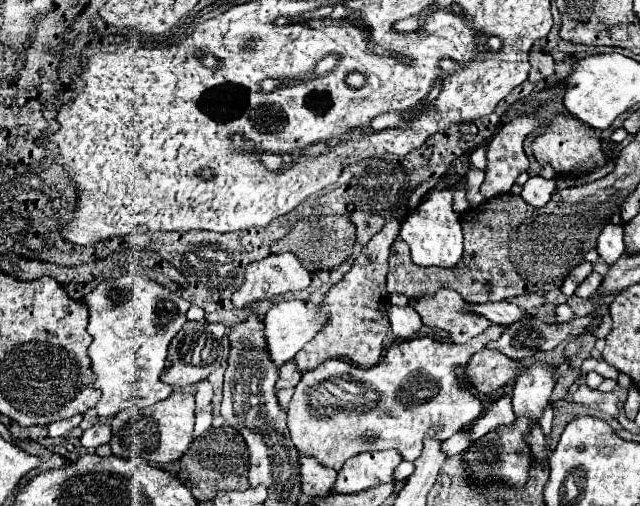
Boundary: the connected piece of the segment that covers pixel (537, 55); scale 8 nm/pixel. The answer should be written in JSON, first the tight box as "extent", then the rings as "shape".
{"extent":[529,49,555,81],"shape":[[[533,49],[531,51],[531,75],[529,75],[529,81],[541,81],[541,79],[547,79],[549,75],[553,75],[555,71],[555,61],[549,53],[541,51],[541,49]]]}

